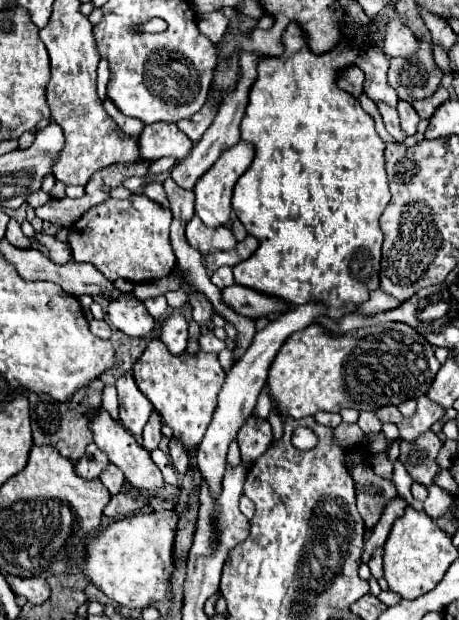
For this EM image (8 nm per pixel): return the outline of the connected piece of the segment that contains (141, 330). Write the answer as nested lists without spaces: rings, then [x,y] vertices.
[[[129,293],[109,303],[107,319],[129,337],[149,337],[155,329],[155,319],[149,315],[143,301]]]

